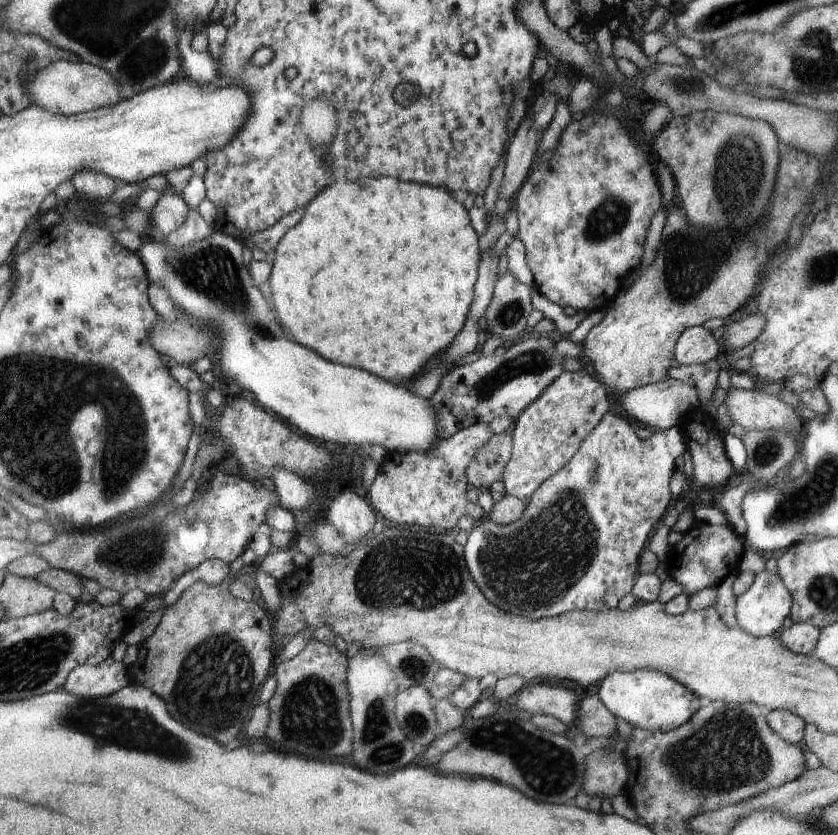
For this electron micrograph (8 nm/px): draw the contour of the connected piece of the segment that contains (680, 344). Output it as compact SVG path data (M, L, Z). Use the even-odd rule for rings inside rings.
M690 327L677 338L674 358L680 365L701 365L718 356L718 342L710 329Z

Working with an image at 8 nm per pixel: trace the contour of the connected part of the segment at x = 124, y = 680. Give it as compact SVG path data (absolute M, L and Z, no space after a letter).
M122 661L100 666L90 663L75 666L63 690L85 699L109 697L130 684L128 667Z

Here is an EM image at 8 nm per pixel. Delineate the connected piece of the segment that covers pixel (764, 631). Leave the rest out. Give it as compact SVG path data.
M761 571L755 574L752 586L736 601L735 613L740 628L753 637L769 637L781 632L782 622L791 616L791 594L784 586L779 574Z

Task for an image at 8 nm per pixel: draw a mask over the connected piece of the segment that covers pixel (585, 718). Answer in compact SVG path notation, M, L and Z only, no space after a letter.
M597 694L585 697L576 704L576 721L581 724L581 732L588 738L613 736L616 733L616 717L606 708Z

